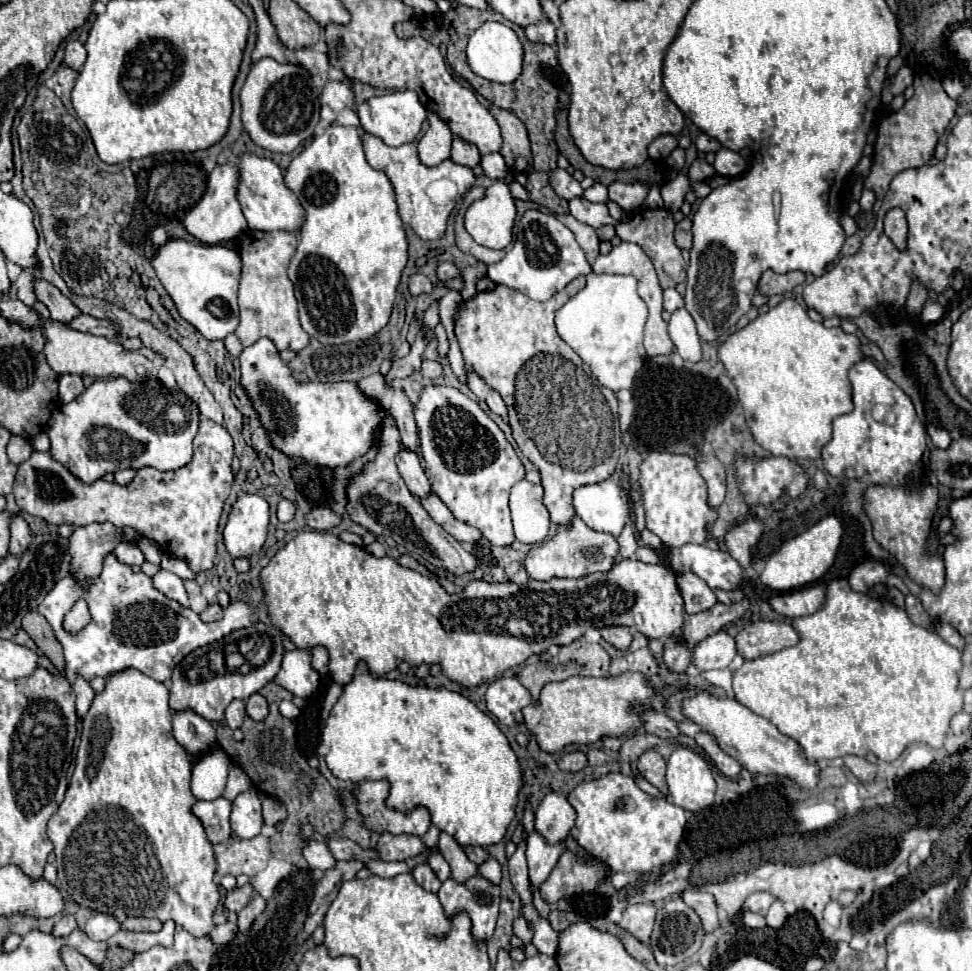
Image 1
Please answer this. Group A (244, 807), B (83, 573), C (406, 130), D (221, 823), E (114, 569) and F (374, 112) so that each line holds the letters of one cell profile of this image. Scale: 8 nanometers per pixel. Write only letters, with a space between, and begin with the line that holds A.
A
B
C F
D
E

